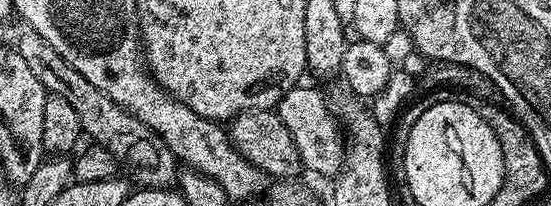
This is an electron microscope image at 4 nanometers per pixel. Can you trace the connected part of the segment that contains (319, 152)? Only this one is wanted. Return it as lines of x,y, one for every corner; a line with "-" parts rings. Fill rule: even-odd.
299,83
294,86
292,91
288,91
278,100
276,112
278,118
284,123
284,127
288,127
288,131
292,135
292,139
296,143
296,151
300,151
303,166
307,170
311,169
312,172
319,173
322,177
337,178
344,168
344,137
340,132
339,118
330,110
325,95
318,89
309,89
306,83

